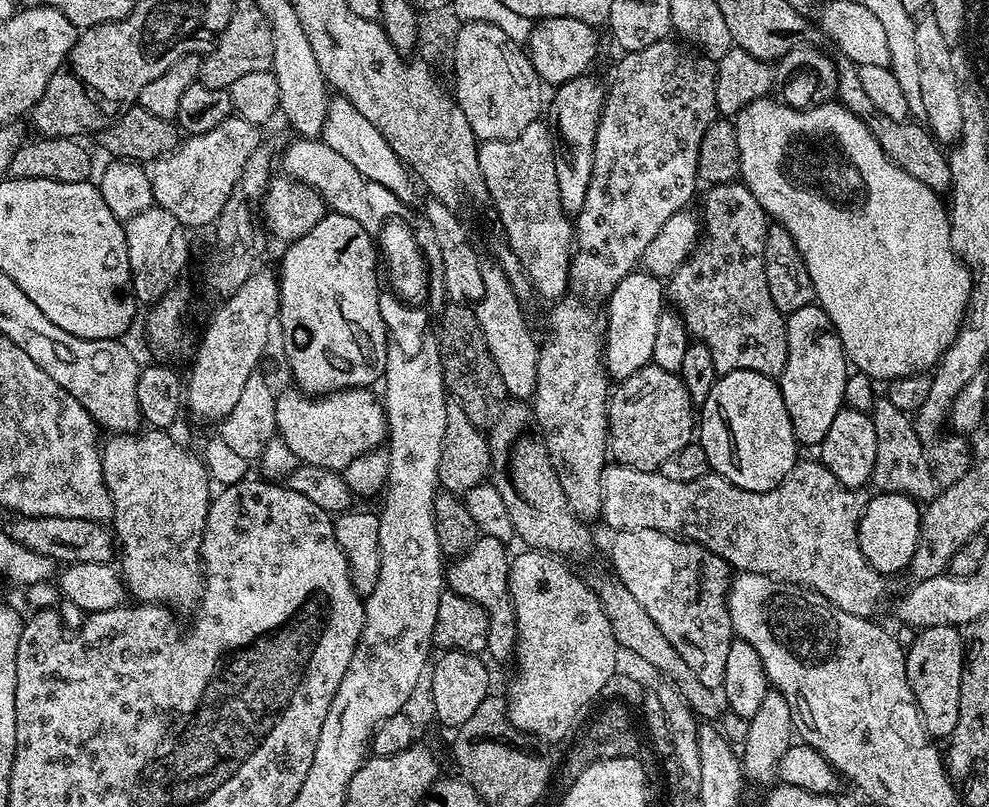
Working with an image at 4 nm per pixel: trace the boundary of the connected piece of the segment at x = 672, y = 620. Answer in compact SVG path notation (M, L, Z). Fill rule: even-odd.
M626 530L614 542L613 573L654 619L658 630L707 688L723 687L727 651L734 639L728 591L732 568L701 544L658 530Z

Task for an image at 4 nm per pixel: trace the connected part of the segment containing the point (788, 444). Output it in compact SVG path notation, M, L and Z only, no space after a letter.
M734 370L717 375L710 394L706 394L706 402L698 412L698 443L706 450L709 469L715 475L751 492L774 490L798 462L798 441L790 426L790 414L786 414L786 402L782 402L780 385L773 377L754 370Z

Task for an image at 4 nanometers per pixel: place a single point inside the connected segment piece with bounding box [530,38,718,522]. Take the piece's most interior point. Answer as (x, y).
(662, 99)

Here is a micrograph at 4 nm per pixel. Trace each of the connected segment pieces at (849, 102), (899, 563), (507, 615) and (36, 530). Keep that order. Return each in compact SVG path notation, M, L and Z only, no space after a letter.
M840 58L835 61L834 76L835 80L837 79L836 88L840 91L839 103L850 109L868 127L870 134L878 142L878 146L882 146L884 153L898 167L906 170L906 174L910 174L910 178L918 178L918 182L922 182L938 194L947 193L952 187L952 175L945 149L941 147L936 137L923 123L913 122L911 119L886 118L886 114L878 111L874 102L870 102L870 98L866 98L865 92L860 88L860 84L856 80L856 69L857 65L850 60Z
M882 492L869 499L858 526L858 542L862 546L862 554L870 566L881 574L900 572L911 565L914 550L920 541L920 525L922 508L917 501L906 494Z
M480 536L476 543L464 553L455 557L446 568L446 584L449 589L462 598L470 598L482 606L488 615L487 655L496 660L513 659L516 650L516 615L510 598L508 585L508 566L510 552L507 552L505 541L489 536Z
M17 515L6 524L7 532L26 550L36 551L46 558L69 564L106 564L114 556L114 532L107 523L86 518L50 518L49 516Z

